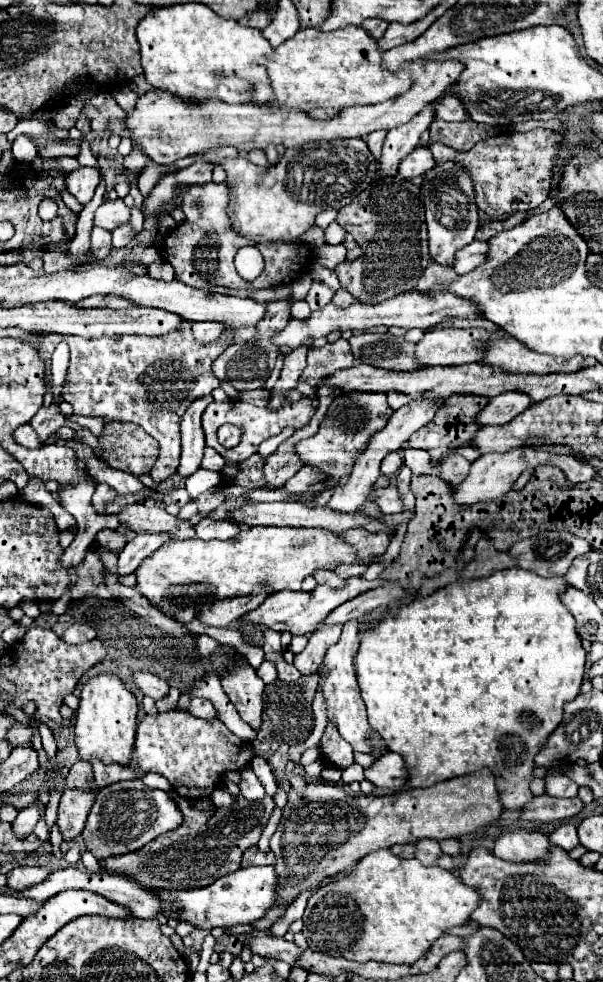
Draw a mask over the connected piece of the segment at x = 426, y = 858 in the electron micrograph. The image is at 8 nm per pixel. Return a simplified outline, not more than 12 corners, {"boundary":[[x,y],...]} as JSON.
{"boundary":[[436,840],[416,842],[416,858],[432,866],[442,856]]}

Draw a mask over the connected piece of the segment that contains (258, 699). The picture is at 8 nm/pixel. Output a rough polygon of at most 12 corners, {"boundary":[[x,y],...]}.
{"boundary":[[250,664],[222,686],[242,720],[262,726],[264,682]]}

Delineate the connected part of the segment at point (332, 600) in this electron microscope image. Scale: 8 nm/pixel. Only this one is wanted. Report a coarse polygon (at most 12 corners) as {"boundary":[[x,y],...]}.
{"boundary":[[350,578],[342,590],[270,594],[242,622],[310,634],[336,606],[380,586]]}

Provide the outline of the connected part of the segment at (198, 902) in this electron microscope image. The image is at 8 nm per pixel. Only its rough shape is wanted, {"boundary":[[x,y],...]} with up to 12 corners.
{"boundary":[[272,866],[240,868],[198,890],[156,890],[164,914],[212,930],[276,904]]}

